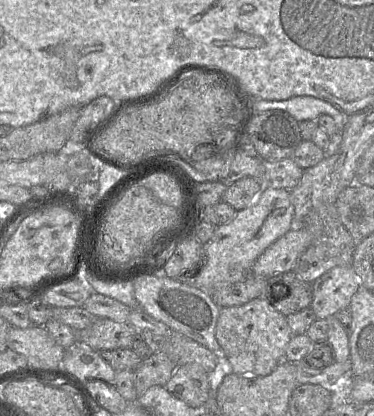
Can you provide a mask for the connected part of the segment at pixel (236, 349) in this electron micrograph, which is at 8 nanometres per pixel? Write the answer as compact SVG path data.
M258 297L243 305L221 308L215 336L232 365L233 373L241 376L265 376L284 359L293 335L286 316L276 311L264 297Z

